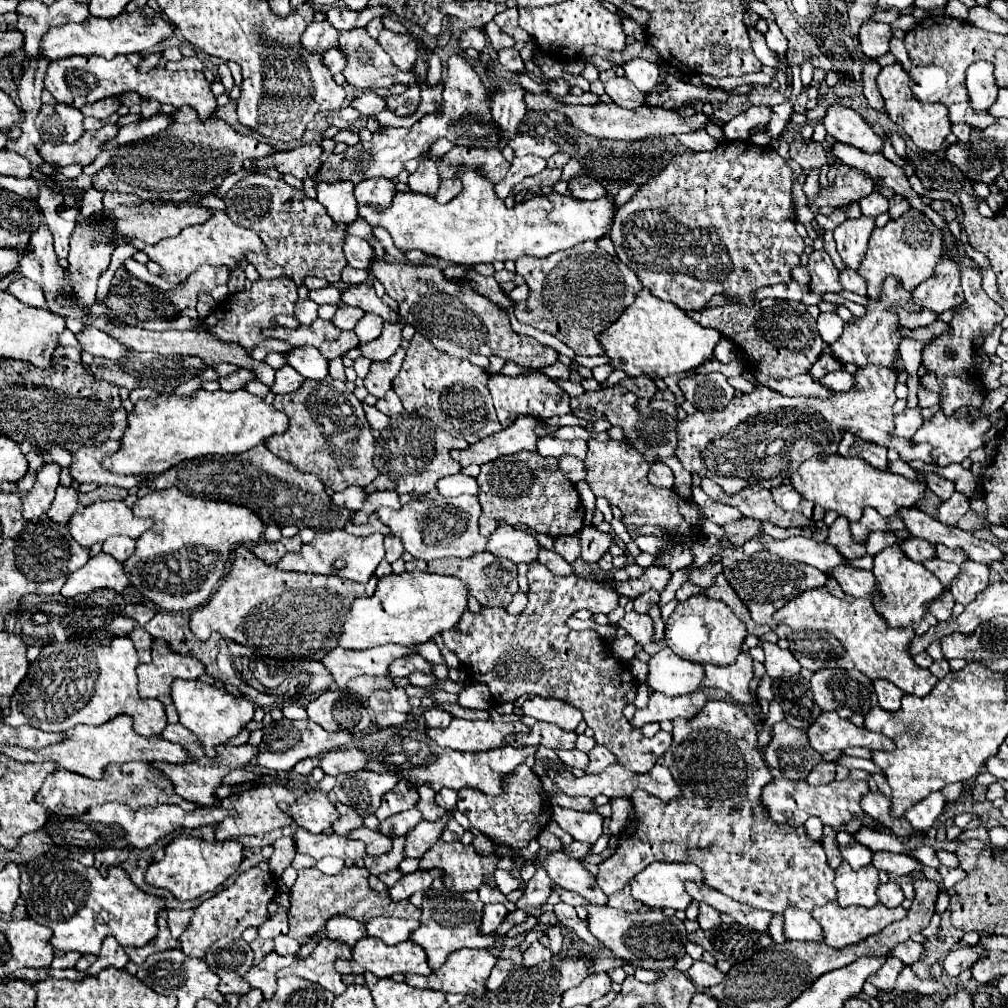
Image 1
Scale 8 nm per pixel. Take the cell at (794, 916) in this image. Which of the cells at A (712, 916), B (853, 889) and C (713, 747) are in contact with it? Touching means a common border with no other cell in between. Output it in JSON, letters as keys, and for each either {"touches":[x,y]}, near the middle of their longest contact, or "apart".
{"A":"apart","B":"apart","C":{"touches":[797,908]}}

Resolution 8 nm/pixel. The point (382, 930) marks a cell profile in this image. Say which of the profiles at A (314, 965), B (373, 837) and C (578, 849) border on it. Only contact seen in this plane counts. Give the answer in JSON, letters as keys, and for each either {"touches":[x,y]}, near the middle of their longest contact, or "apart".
{"A":"apart","B":"apart","C":"apart"}

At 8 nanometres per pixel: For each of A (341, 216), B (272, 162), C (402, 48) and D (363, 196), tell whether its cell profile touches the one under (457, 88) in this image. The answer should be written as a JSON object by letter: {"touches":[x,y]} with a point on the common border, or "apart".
{"A":{"touches":[337,181]},"B":{"touches":[319,165]},"C":"apart","D":{"touches":[373,177]}}

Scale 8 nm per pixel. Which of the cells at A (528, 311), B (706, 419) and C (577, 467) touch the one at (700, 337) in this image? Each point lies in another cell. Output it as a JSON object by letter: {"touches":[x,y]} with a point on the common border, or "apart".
{"A":{"touches":[614,322]},"B":"apart","C":"apart"}

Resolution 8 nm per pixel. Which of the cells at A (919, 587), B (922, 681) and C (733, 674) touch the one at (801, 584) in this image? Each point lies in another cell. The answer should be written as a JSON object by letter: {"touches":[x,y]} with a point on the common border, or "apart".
{"A":"apart","B":{"touches":[793,598]},"C":"apart"}

